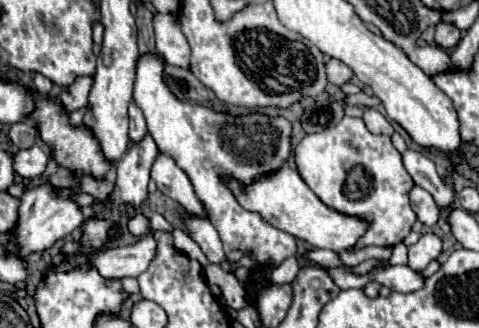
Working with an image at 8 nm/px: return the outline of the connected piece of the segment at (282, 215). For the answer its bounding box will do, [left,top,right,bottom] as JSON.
[228,166,368,252]

